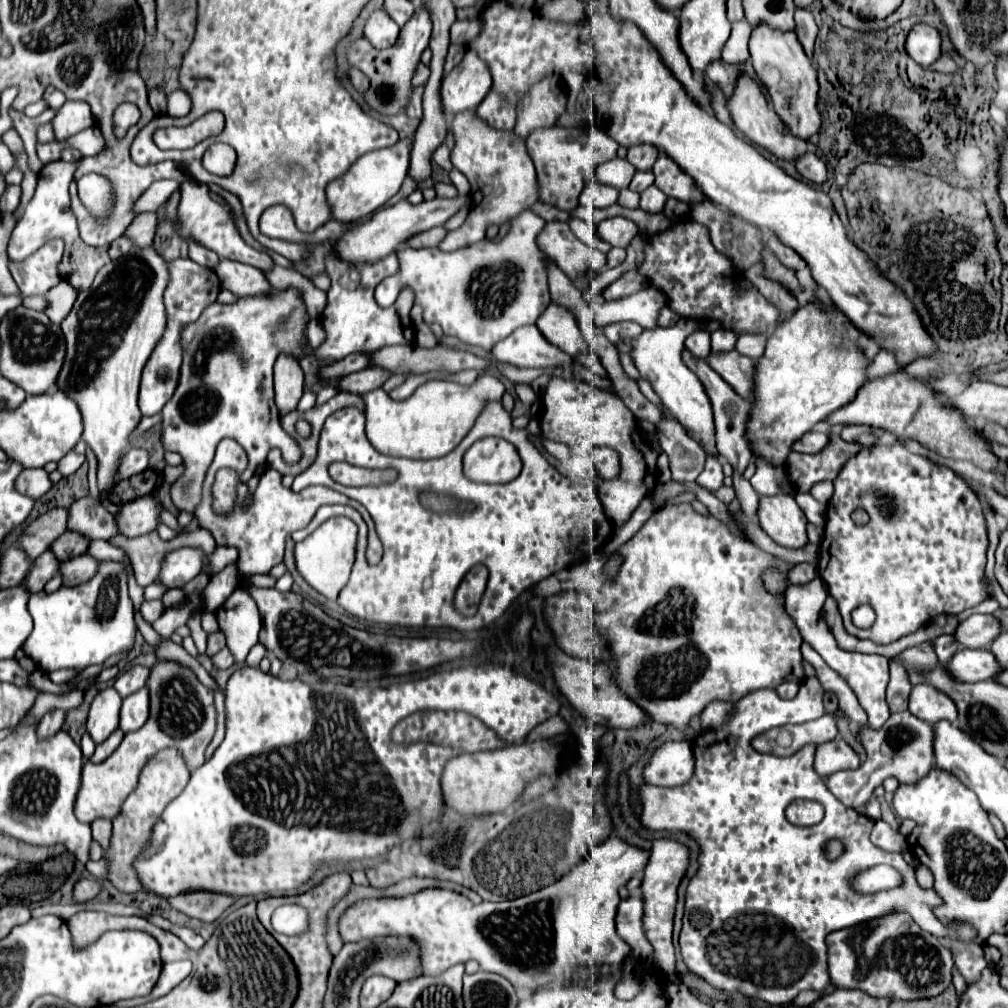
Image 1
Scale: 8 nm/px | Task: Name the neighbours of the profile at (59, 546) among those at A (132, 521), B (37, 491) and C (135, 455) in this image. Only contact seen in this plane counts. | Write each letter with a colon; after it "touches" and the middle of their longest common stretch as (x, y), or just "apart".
A: apart
B: apart
C: apart

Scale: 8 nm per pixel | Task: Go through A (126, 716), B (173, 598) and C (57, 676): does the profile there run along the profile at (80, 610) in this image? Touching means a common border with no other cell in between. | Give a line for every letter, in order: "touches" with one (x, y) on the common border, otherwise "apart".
A: apart
B: apart
C: touches (65, 668)

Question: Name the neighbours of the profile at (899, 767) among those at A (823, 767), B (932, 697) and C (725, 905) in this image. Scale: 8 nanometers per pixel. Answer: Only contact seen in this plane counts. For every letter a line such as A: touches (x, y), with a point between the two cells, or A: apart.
A: touches (843, 769)
B: touches (919, 718)
C: touches (835, 796)

